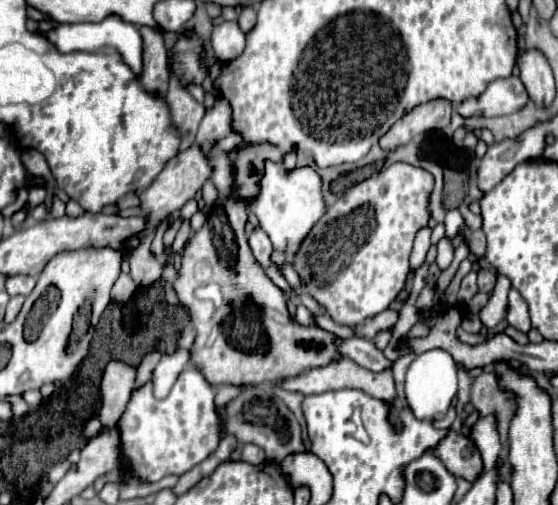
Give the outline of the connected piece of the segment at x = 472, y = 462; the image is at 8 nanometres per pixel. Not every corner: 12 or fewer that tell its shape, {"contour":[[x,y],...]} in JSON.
{"contour":[[449,429],[431,451],[473,483],[483,463],[469,437]]}

